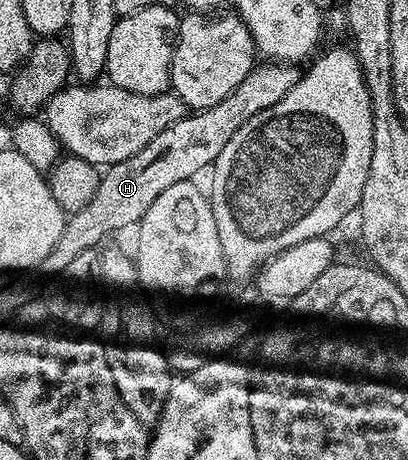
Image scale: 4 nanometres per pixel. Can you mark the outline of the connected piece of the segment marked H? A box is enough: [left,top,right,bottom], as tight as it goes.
[41,64,300,275]

